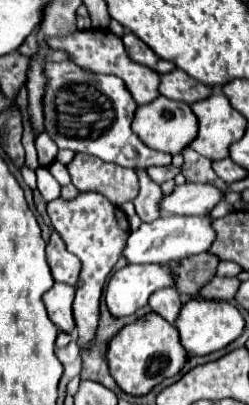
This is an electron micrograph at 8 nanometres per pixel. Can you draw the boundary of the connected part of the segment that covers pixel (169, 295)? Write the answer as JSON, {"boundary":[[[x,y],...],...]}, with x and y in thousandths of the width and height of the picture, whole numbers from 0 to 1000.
{"boundary":[[[647,714],[622,719],[614,733],[598,733],[598,753],[622,773],[639,773],[663,793],[703,798],[719,768],[727,768],[727,738],[703,714]]]}

